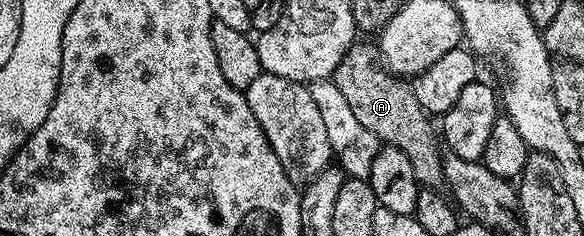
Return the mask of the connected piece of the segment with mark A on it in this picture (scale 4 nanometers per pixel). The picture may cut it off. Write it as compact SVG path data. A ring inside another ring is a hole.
M355 42L351 44L342 61L336 66L332 79L340 90L340 94L344 94L348 106L352 106L352 114L356 114L356 122L360 122L364 130L372 130L372 134L376 134L376 138L383 145L391 144L396 146L396 150L404 150L404 154L408 154L408 162L412 162L412 171L416 173L416 178L422 188L438 190L443 187L442 158L444 152L440 147L435 125L434 128L430 125L431 117L422 109L420 102L416 102L413 87L405 79L384 70L380 63L380 53L373 43Z

